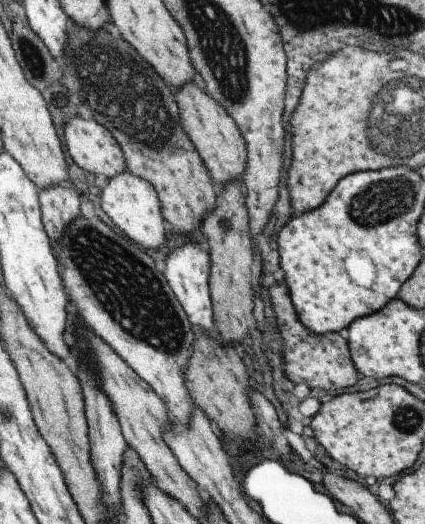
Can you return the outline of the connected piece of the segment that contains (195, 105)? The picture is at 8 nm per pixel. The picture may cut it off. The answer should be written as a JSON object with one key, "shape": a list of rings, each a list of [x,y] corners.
{"shape":[[[195,82],[175,89],[178,118],[184,133],[196,148],[204,167],[215,184],[226,185],[243,174],[246,165],[246,144],[237,125],[209,95]]]}

